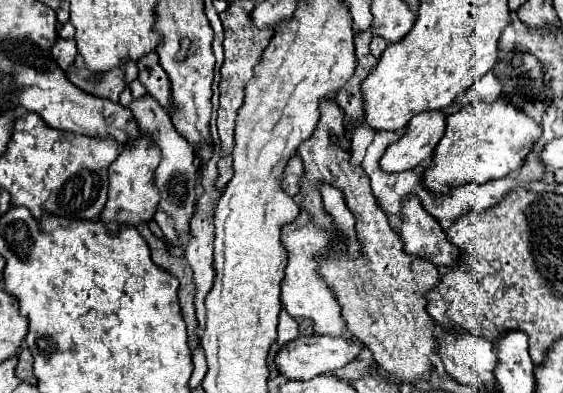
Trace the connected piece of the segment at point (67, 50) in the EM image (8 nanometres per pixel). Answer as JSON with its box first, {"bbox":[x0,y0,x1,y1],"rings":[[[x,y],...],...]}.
{"bbox":[52,37,76,69],"rings":[[[58,37],[54,47],[52,47],[52,57],[56,59],[56,63],[60,65],[60,69],[68,69],[68,65],[74,61],[76,57],[76,43],[72,39],[62,39]]]}

